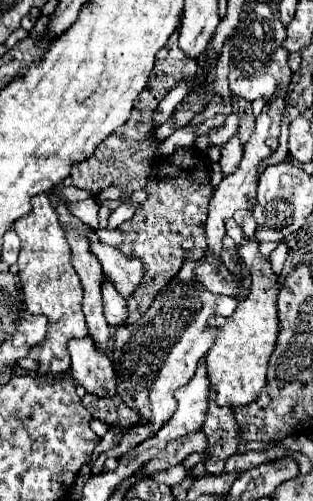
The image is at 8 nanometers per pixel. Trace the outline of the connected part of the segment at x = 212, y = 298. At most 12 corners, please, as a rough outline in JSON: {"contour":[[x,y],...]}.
{"contour":[[185,260],[113,342],[117,394],[157,432],[237,298]]}

